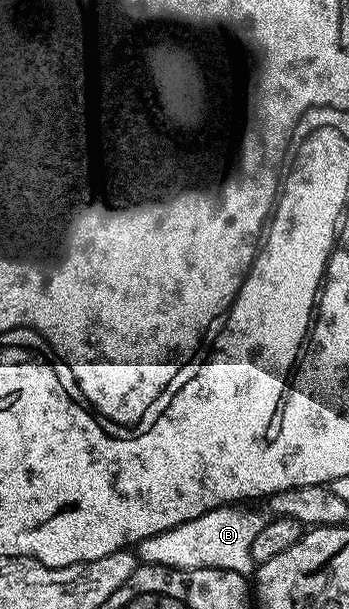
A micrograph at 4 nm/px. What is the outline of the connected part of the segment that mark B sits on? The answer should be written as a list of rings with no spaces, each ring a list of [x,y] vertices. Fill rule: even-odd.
[[[238,505],[217,507],[192,521],[181,523],[179,527],[148,537],[137,544],[137,558],[143,564],[155,563],[161,567],[215,567],[249,576],[256,567],[252,557],[252,540],[256,538],[256,533],[260,533],[264,519],[254,511],[241,511],[242,509]]]

